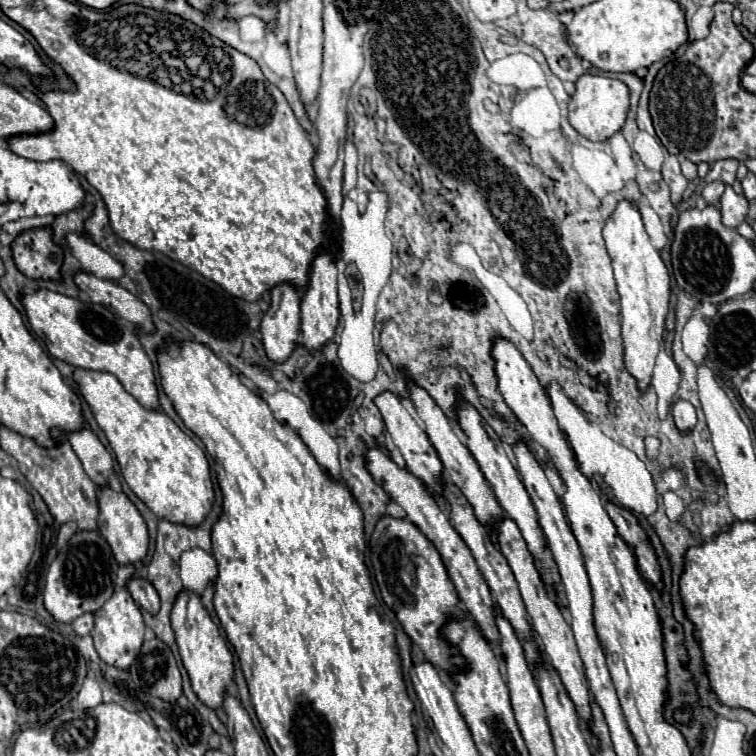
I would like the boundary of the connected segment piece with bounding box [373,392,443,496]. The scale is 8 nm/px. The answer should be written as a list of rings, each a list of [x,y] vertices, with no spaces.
[[[381,392],[381,394],[377,394],[377,396],[373,398],[373,402],[375,402],[375,406],[379,408],[379,412],[381,412],[381,416],[383,416],[383,422],[385,422],[385,426],[387,426],[387,430],[389,430],[389,434],[391,434],[395,446],[401,450],[401,454],[403,454],[403,458],[405,458],[405,464],[407,464],[407,470],[413,472],[417,478],[421,478],[421,480],[427,484],[429,492],[437,496],[443,464],[441,464],[441,460],[439,460],[439,456],[437,456],[437,450],[431,446],[427,434],[423,432],[423,428],[417,424],[417,420],[413,420],[413,416],[407,412],[407,408],[401,404],[401,400],[399,400],[393,392]]]

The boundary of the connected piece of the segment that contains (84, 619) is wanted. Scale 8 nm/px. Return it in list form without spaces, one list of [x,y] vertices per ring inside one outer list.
[[[83,614],[83,616],[75,618],[73,628],[75,628],[75,632],[79,636],[87,636],[91,632],[91,628],[93,628],[93,614]]]

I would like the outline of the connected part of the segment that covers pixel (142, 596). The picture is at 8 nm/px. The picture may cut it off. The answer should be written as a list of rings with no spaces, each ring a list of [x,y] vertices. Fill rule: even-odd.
[[[131,576],[125,580],[125,586],[127,590],[131,592],[131,596],[135,598],[135,602],[149,610],[151,614],[157,614],[159,610],[159,596],[155,592],[155,588],[151,586],[151,582],[147,582],[145,578],[139,578],[139,576]]]

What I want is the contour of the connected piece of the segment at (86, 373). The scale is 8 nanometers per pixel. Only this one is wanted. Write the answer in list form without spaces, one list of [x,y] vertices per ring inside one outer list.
[[[75,368],[73,380],[97,426],[105,432],[121,474],[137,498],[143,500],[157,518],[197,526],[213,504],[213,484],[205,452],[165,412],[141,406],[113,374]]]

